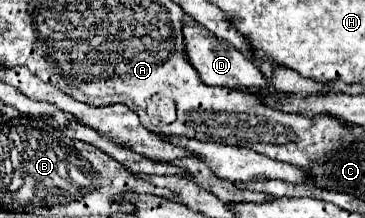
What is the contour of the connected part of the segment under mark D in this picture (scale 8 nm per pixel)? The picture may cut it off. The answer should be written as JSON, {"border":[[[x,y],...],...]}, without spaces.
{"border":[[[199,24],[183,26],[183,40],[185,40],[185,48],[187,48],[187,58],[205,84],[227,86],[227,88],[261,88],[261,90],[269,86],[269,82],[263,78],[263,74],[251,60],[247,60],[233,44],[227,44],[225,40],[211,36],[211,32],[207,32],[207,28],[203,28]]]}

